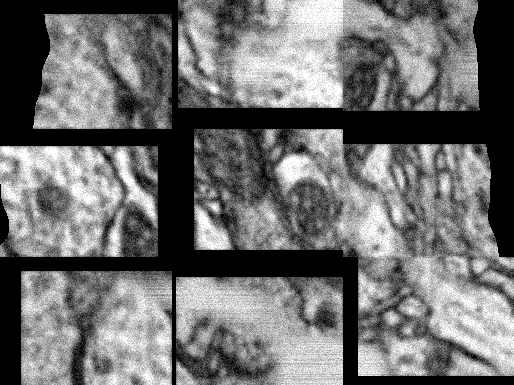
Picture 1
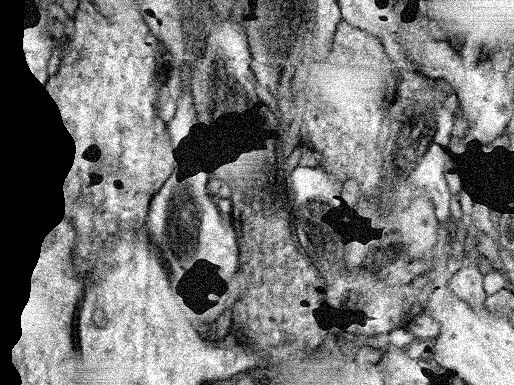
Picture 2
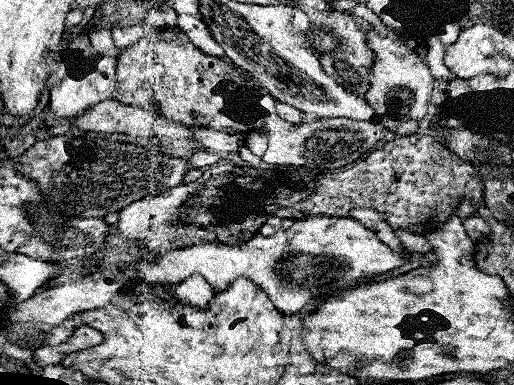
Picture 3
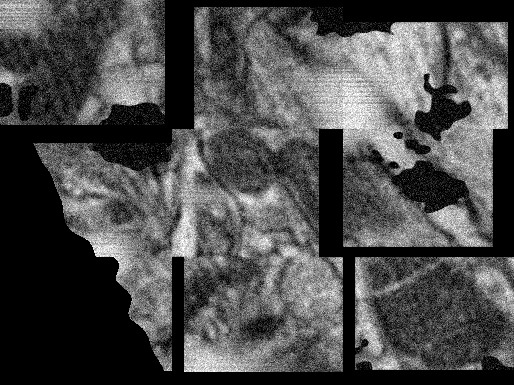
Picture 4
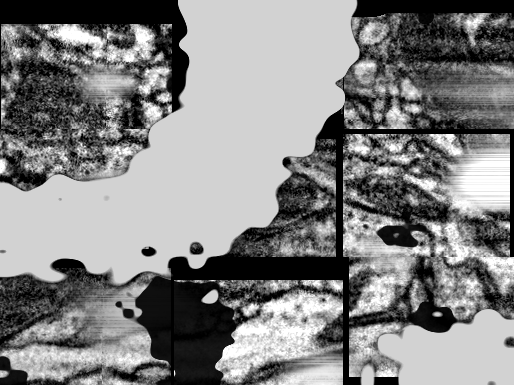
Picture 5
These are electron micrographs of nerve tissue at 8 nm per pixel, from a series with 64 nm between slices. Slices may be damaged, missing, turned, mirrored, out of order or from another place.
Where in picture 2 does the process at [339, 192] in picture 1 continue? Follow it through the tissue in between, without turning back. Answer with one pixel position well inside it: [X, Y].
[350, 194]

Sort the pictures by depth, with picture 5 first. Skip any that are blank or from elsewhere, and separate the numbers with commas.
5, 4, 3, 2, 1

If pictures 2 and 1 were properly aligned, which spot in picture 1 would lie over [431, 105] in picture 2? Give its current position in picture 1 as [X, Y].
[369, 66]

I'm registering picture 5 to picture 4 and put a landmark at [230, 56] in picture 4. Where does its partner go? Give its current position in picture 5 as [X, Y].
[408, 206]

